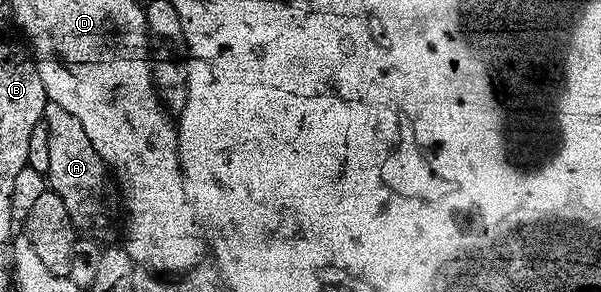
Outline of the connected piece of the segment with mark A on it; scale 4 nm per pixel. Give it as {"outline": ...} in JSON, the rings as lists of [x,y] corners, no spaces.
{"outline":[[[48,102],[41,123],[49,134],[49,170],[46,178],[50,191],[65,202],[76,233],[100,242],[107,242],[121,224],[121,197],[107,163],[93,150],[93,142],[85,134],[85,126],[69,114],[69,110]]]}

